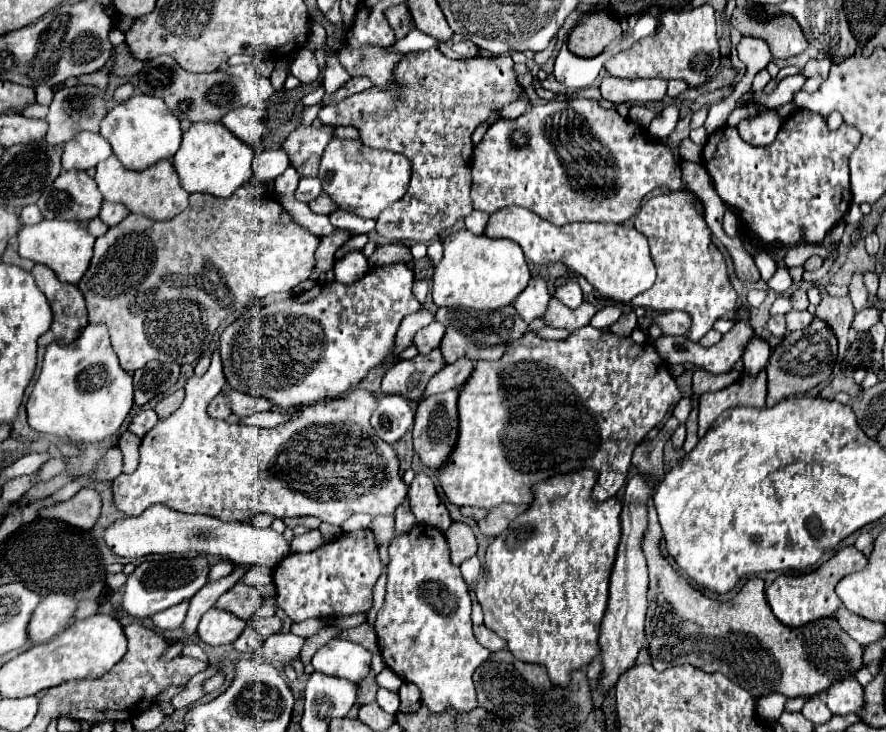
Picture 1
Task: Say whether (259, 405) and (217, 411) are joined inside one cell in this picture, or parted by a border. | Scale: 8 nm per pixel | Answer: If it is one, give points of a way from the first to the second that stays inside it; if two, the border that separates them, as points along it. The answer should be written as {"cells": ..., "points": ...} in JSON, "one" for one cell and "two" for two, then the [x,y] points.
{"cells":"two","points":[[221,392],[226,396],[227,404],[228,407],[231,409],[231,413]]}

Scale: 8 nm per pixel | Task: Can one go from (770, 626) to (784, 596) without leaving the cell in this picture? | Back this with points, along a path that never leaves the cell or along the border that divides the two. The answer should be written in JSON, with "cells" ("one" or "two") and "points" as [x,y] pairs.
{"cells":"two","points":[[766,587],[766,601],[772,610],[773,616],[788,627],[800,628],[812,621],[832,617]]}

